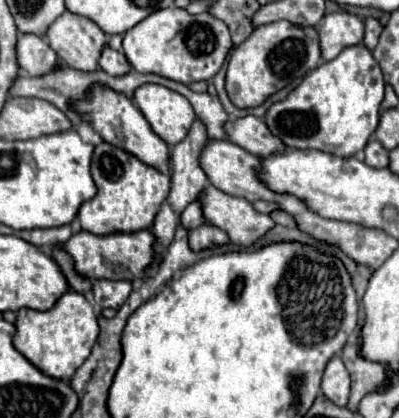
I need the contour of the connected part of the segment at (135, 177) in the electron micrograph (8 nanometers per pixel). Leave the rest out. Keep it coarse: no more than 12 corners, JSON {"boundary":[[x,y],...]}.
{"boundary":[[108,142],[98,194],[78,210],[90,234],[150,228],[170,176]]}

